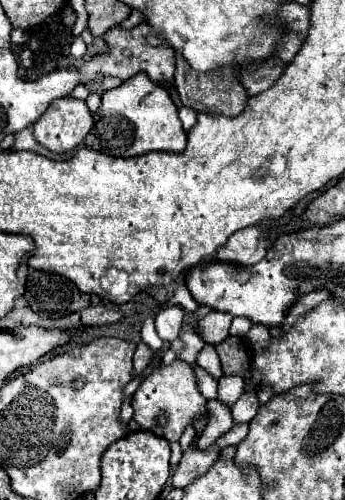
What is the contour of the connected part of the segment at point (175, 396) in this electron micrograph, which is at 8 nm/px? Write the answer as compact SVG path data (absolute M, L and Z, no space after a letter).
M176 359L168 367L158 367L142 381L138 391L134 393L132 407L134 407L134 421L144 431L162 435L166 441L172 443L172 441L180 439L184 429L188 425L192 425L194 419L198 419L206 413L206 399L202 397L202 393L198 389L194 369L188 363Z

